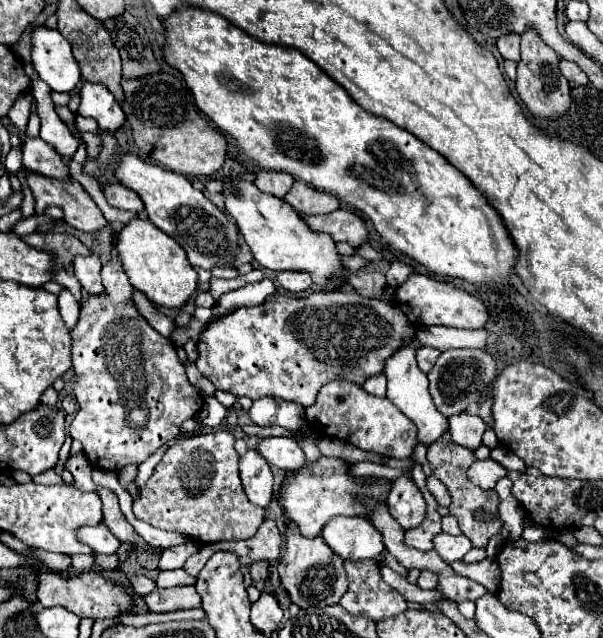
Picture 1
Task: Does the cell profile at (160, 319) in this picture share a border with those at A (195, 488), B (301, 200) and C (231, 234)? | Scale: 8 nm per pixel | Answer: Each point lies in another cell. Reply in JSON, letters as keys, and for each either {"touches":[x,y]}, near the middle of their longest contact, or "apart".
{"A":"apart","B":"apart","C":"apart"}

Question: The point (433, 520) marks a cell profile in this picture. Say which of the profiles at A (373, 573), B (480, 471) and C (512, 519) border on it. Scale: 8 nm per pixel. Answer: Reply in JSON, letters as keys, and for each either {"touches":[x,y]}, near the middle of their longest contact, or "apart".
{"A":"apart","B":"apart","C":"apart"}

